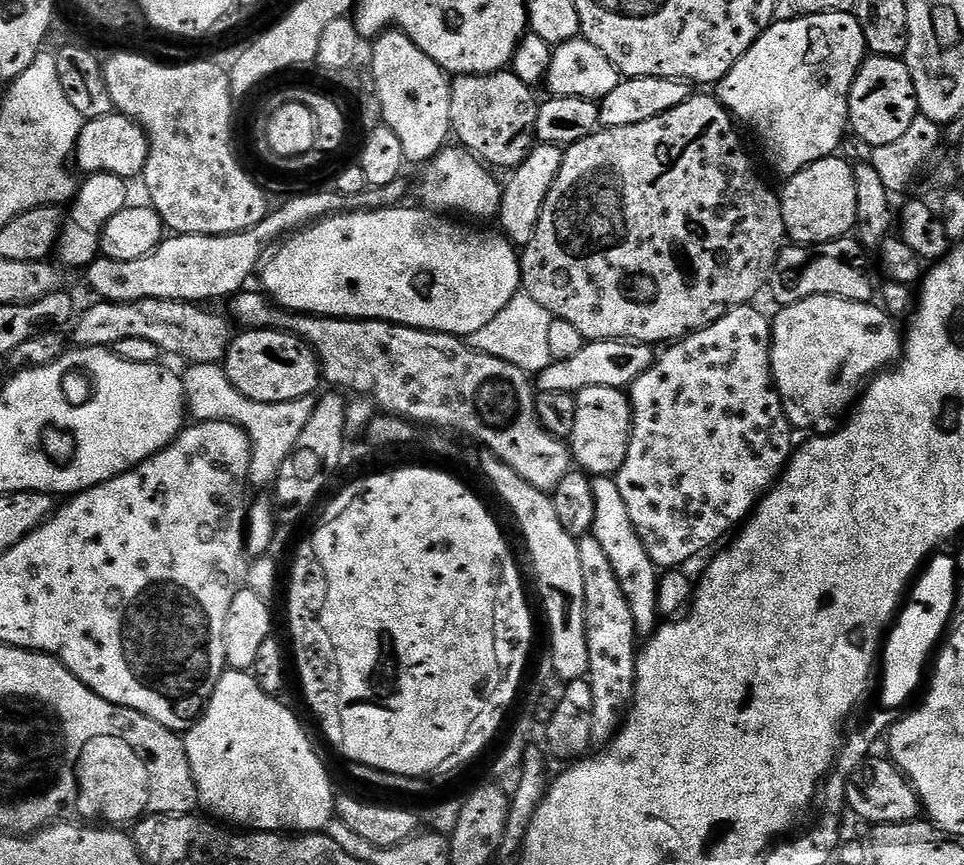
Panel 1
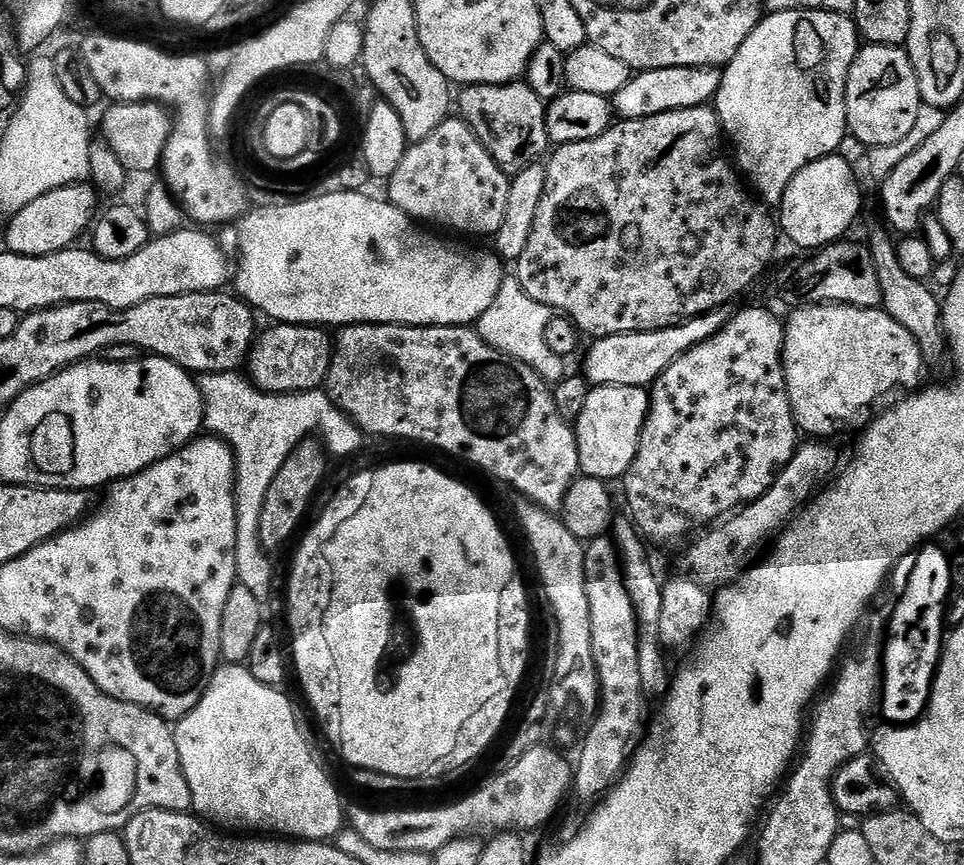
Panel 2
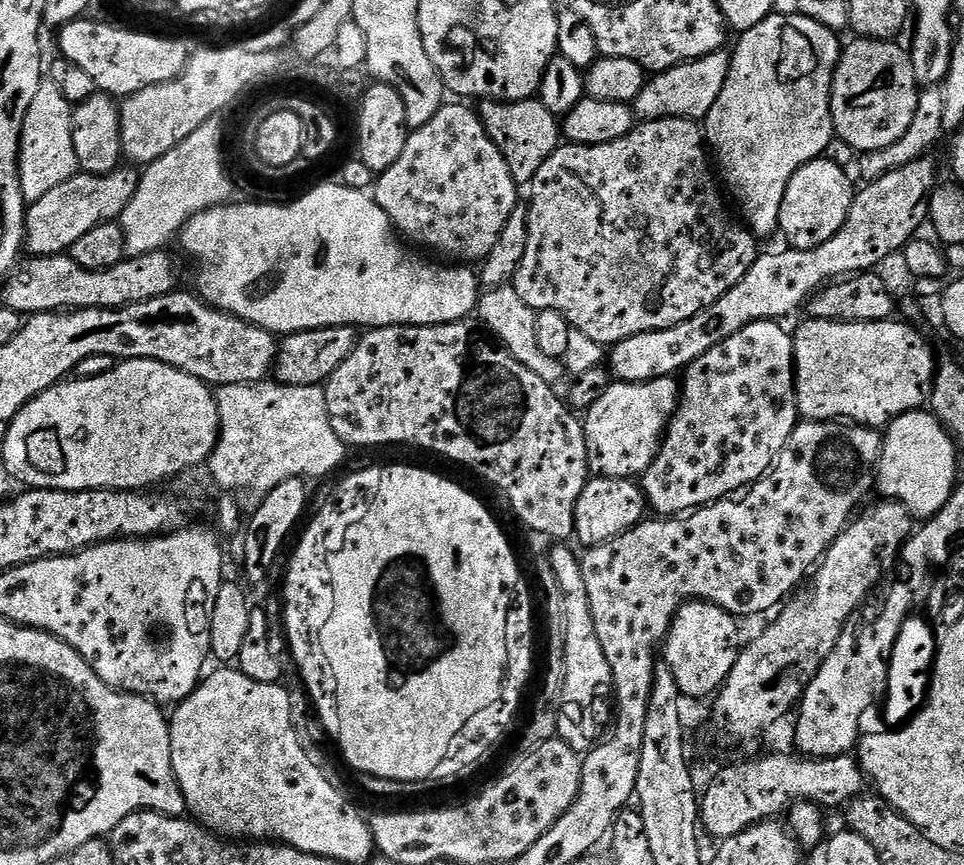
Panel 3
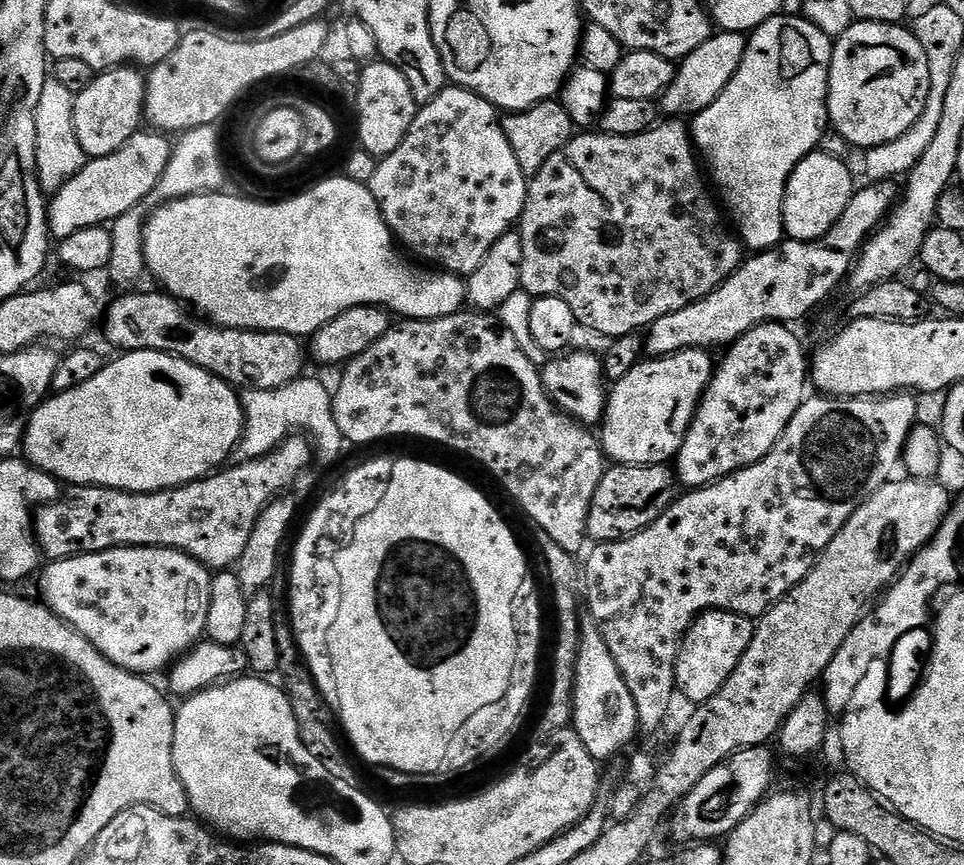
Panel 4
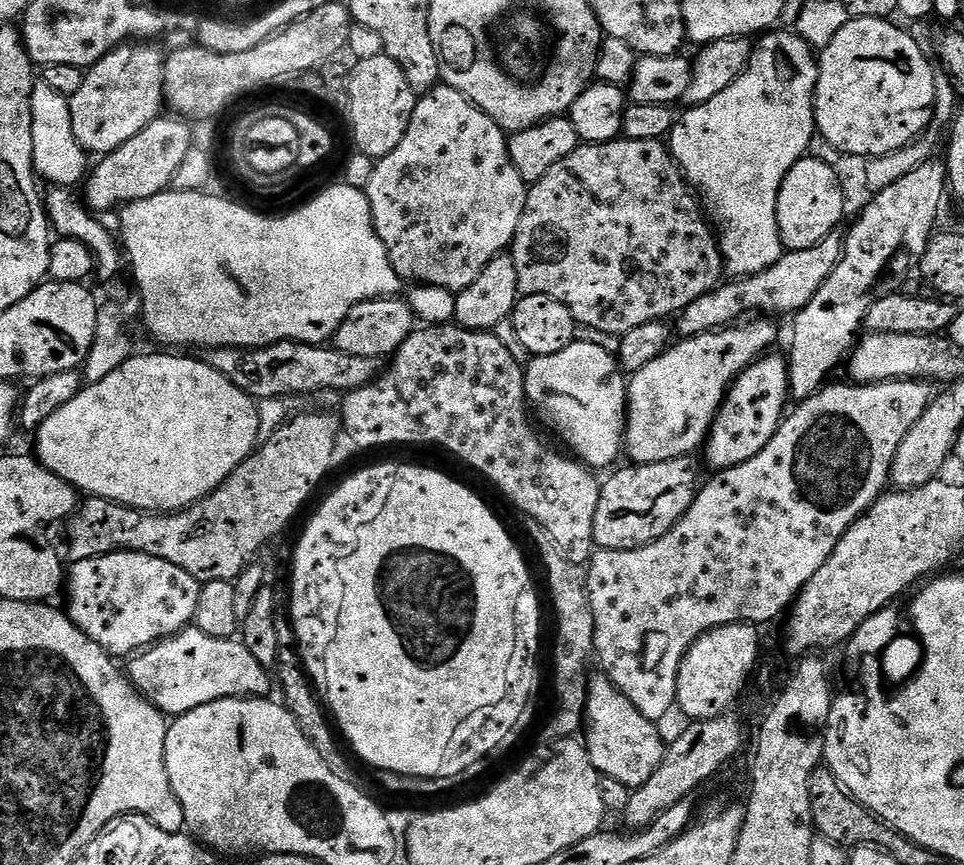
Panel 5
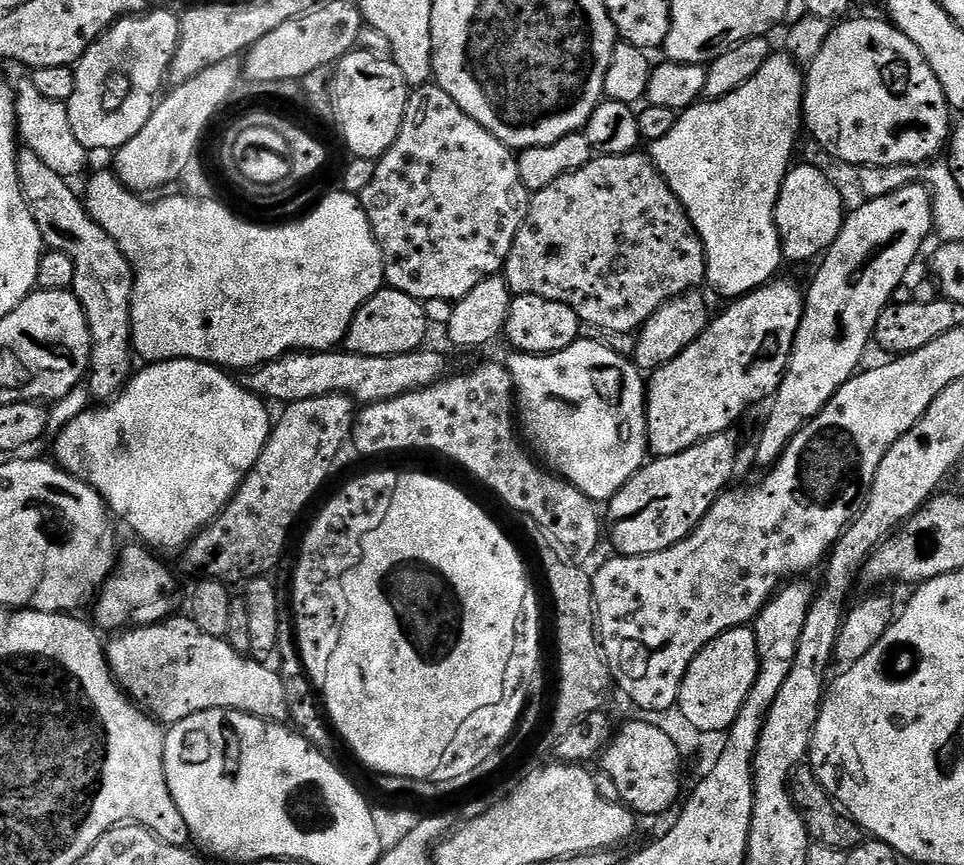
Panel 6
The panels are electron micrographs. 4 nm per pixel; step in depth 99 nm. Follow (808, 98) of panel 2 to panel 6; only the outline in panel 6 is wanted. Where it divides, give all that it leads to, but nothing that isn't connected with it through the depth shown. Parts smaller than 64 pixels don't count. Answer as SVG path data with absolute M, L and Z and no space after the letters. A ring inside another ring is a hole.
M773 51L750 82L722 98L704 98L691 108L683 109L677 115L670 134L651 141L653 164L664 176L670 190L674 190L678 202L682 202L694 230L704 243L708 263L707 287L712 287L720 296L739 298L756 288L763 288L779 273L776 271L780 264L785 263L776 225L776 203L782 182L789 168L793 167L792 155L798 152L796 139L802 133L805 79L801 65L787 51Z

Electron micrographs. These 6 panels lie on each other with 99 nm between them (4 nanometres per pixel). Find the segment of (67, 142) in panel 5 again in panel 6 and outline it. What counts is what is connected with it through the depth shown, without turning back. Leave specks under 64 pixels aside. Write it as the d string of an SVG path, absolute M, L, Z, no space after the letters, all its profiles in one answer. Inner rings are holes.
M30 78L15 81L14 91L16 93L16 127L19 139L23 147L34 150L50 170L62 174L66 178L73 178L88 164L89 149L74 138L74 130L70 126L70 114L68 105L62 102L50 102L50 98L44 97L34 87Z

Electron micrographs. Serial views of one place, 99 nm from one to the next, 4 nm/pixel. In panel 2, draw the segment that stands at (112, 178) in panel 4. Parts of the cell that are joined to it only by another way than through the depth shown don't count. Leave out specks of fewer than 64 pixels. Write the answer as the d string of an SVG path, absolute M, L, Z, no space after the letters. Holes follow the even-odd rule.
M85 182L50 190L50 194L42 194L42 198L30 202L30 206L22 206L22 210L7 221L8 229L4 232L7 251L19 256L45 256L73 247L79 241L76 239L89 231L97 215L96 196L97 189Z

